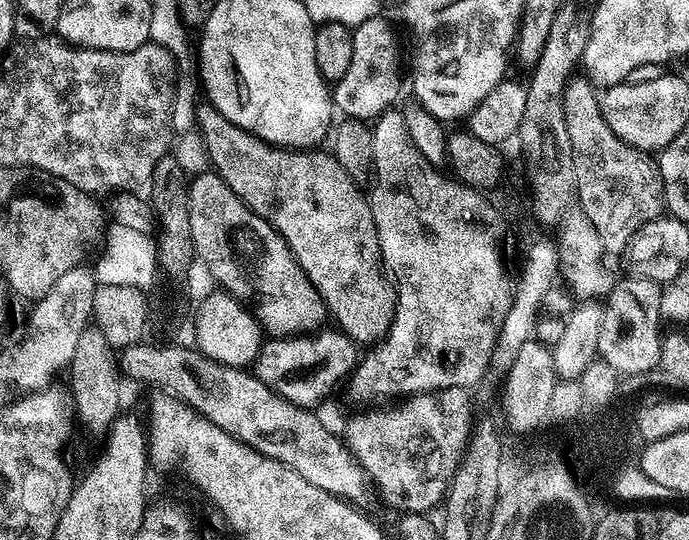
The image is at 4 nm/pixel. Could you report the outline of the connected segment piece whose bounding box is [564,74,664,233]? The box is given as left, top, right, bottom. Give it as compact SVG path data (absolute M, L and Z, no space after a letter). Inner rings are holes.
M576 74L569 80L564 91L564 113L566 114L566 130L570 134L572 161L576 175L576 193L580 199L580 208L595 225L601 223L604 215L621 216L628 223L629 233L637 232L647 220L657 219L664 208L664 187L660 177L659 163L649 153L640 148L630 146L610 130L606 118L600 109L600 96L597 85L587 75Z

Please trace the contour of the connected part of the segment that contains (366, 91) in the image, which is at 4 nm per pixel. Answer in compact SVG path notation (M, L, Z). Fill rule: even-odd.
M381 15L371 16L353 29L353 57L350 68L340 80L335 81L333 105L347 119L370 122L389 111L402 88L402 58L398 38L389 22Z

